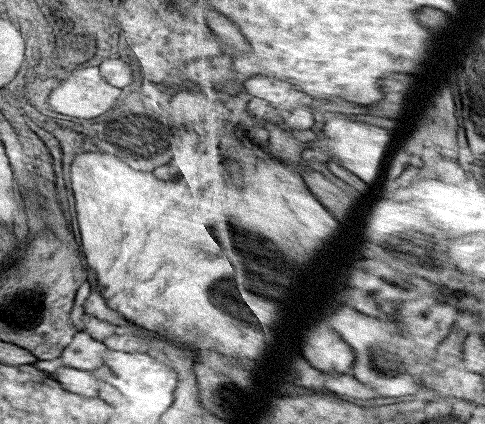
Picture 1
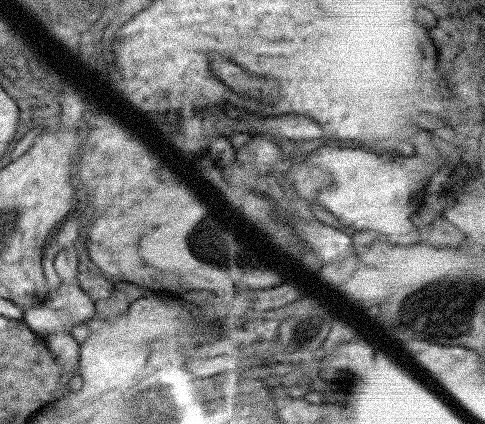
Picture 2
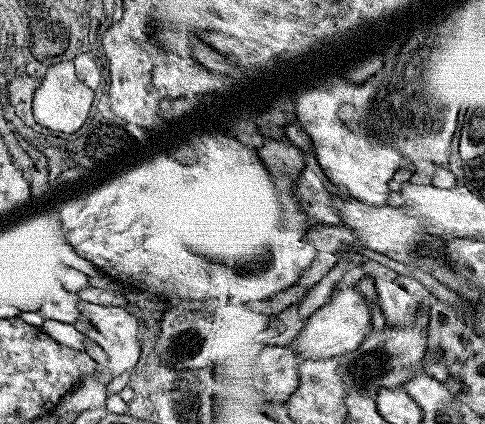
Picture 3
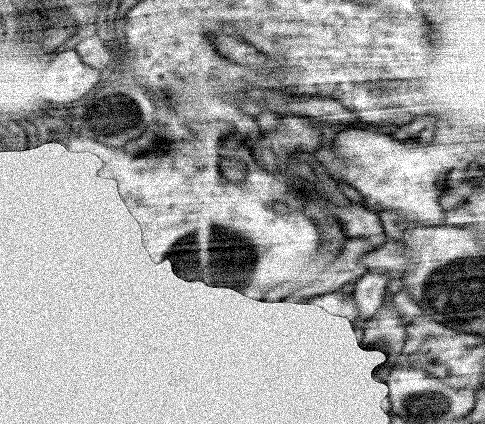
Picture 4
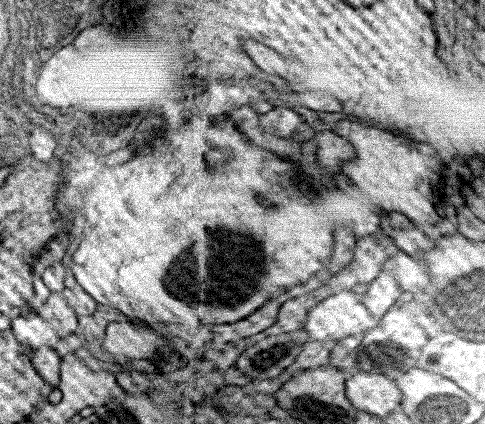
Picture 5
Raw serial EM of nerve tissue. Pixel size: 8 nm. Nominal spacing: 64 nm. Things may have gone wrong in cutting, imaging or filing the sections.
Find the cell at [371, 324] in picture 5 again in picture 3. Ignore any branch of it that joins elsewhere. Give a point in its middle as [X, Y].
[340, 326]

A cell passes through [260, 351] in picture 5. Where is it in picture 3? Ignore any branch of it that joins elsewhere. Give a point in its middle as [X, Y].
[276, 366]

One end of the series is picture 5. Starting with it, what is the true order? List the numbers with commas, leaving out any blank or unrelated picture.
5, 2, 4, 1, 3

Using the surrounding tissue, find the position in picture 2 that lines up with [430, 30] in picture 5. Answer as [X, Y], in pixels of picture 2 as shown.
[431, 44]

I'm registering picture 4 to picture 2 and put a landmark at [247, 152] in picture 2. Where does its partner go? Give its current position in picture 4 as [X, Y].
[275, 130]

